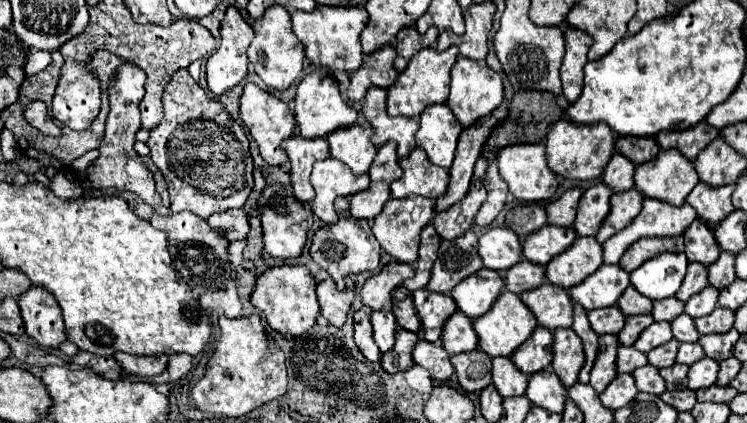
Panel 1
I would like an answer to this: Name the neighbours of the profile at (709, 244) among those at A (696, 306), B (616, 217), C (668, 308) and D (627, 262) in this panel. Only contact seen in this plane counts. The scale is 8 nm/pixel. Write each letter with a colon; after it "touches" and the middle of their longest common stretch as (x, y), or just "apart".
A: apart
B: apart
C: apart
D: touches (683, 242)

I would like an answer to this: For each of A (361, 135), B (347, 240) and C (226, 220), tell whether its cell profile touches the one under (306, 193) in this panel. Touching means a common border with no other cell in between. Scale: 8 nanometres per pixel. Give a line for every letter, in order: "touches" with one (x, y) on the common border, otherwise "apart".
A: touches (328, 146)
B: apart
C: apart

